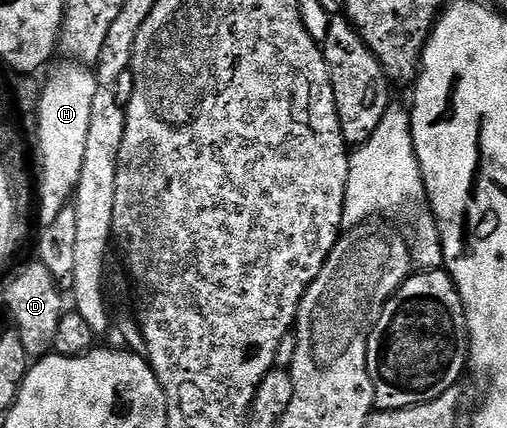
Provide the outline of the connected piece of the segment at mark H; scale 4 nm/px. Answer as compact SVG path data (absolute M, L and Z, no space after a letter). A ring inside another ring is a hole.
M78 62L64 63L64 68L55 72L48 84L42 85L39 94L39 164L43 169L37 172L37 196L39 192L40 225L53 222L61 210L72 203L75 187L81 178L81 166L85 163L85 137L89 134L89 113L93 106L93 93L97 90L94 71Z

